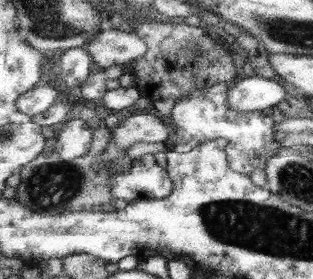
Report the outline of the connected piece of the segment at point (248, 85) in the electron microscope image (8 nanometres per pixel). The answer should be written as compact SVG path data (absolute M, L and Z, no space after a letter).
M250 76L237 79L228 92L228 105L234 110L266 111L288 96L286 88L270 78Z

